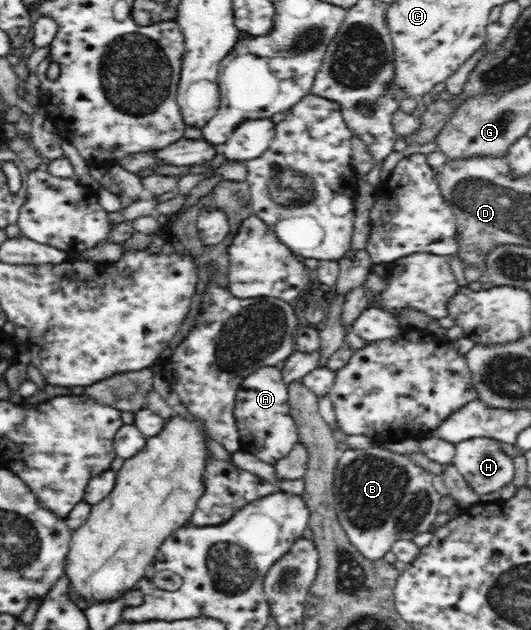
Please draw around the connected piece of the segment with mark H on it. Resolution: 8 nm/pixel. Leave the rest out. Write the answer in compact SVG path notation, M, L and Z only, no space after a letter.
M495 438L456 443L453 464L479 496L499 491L514 478L513 458L503 452Z

